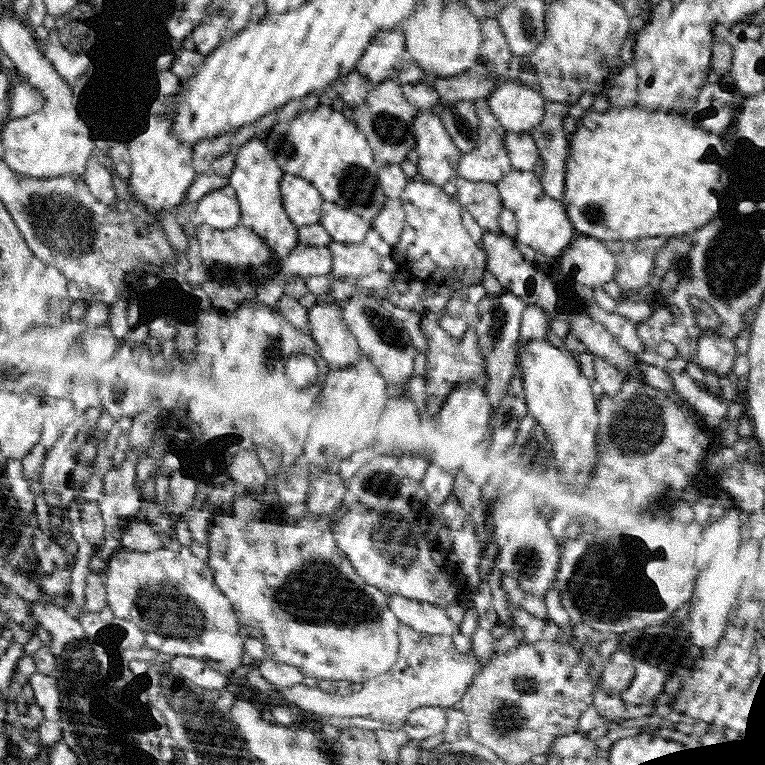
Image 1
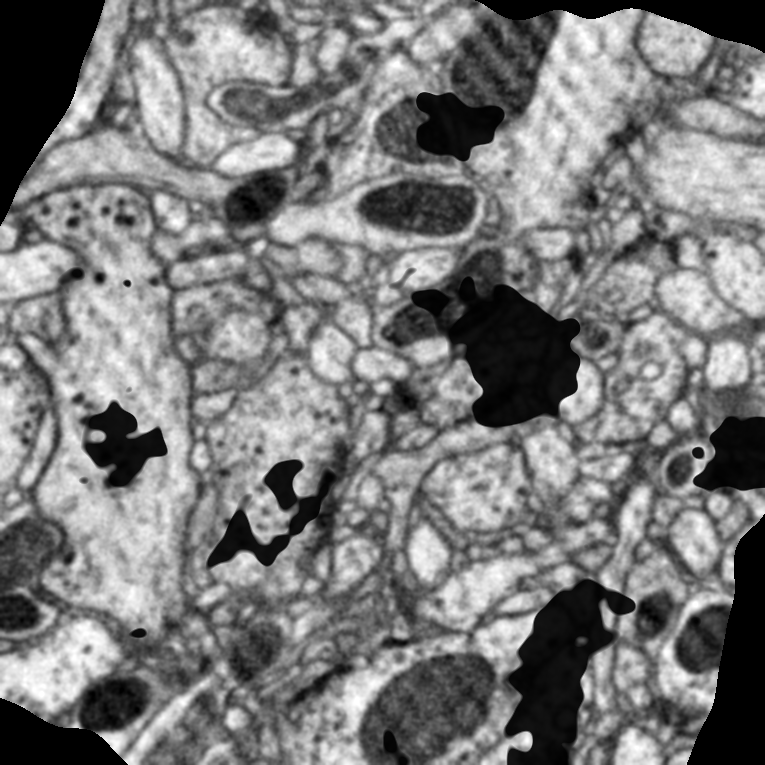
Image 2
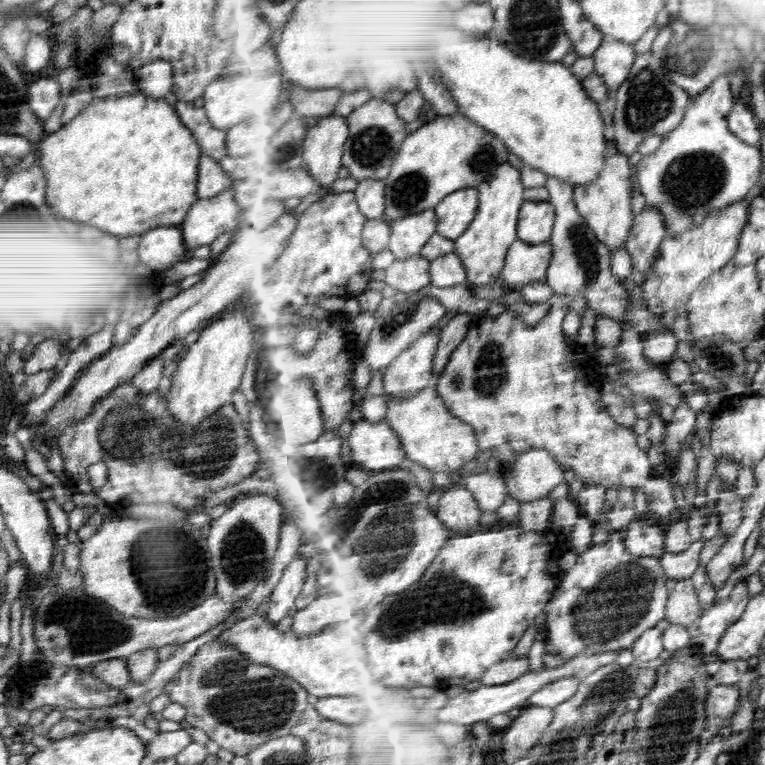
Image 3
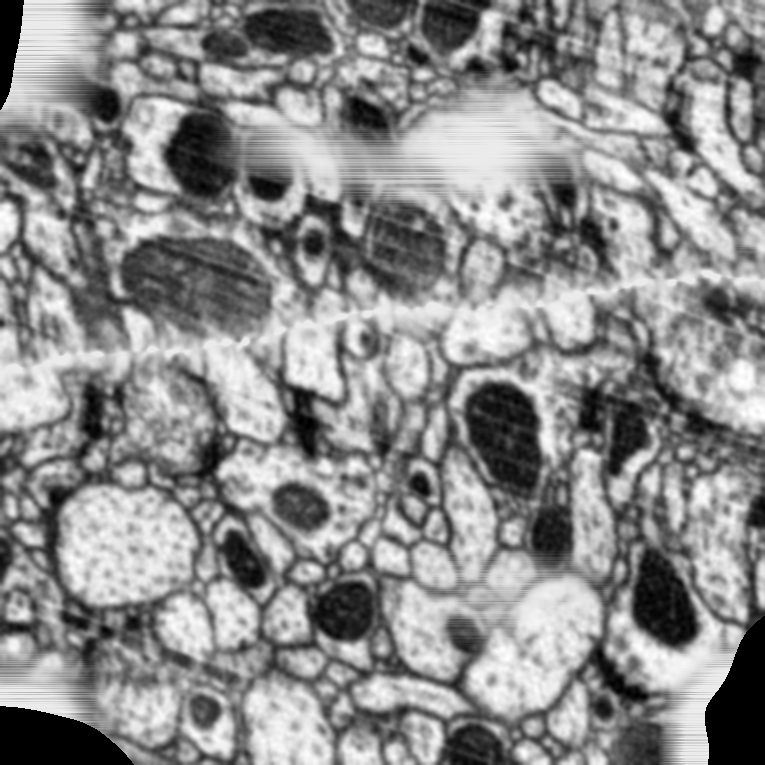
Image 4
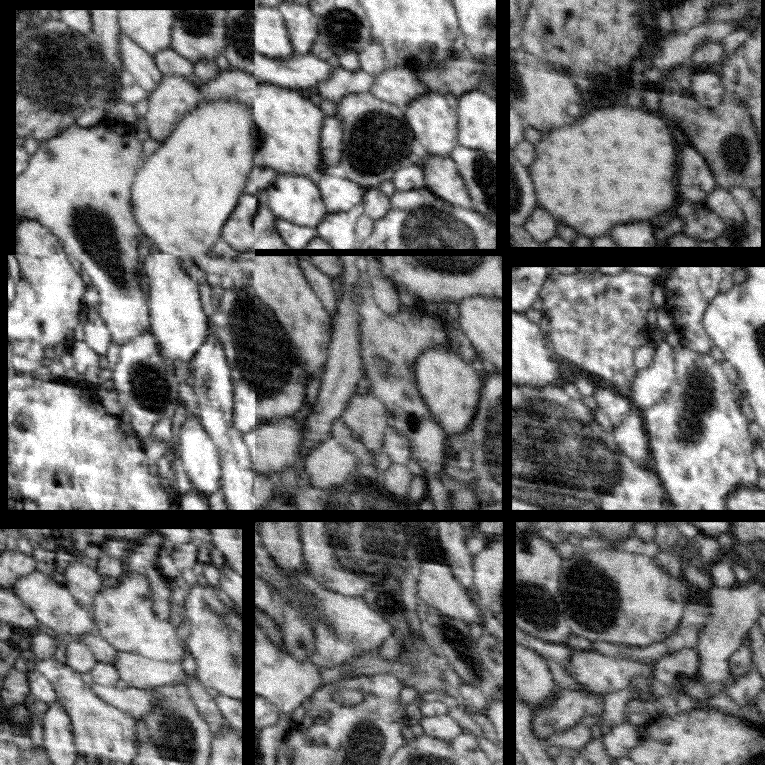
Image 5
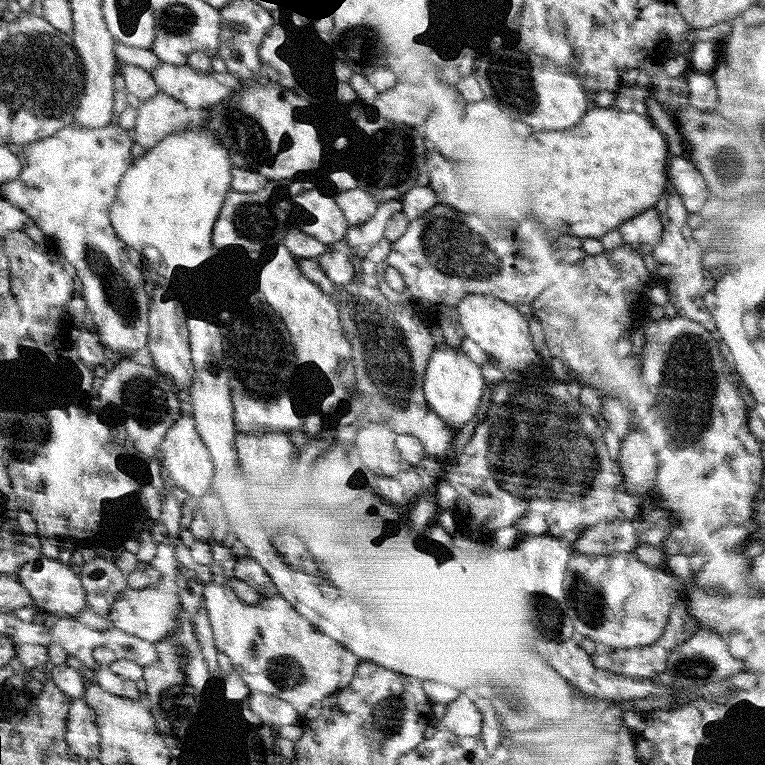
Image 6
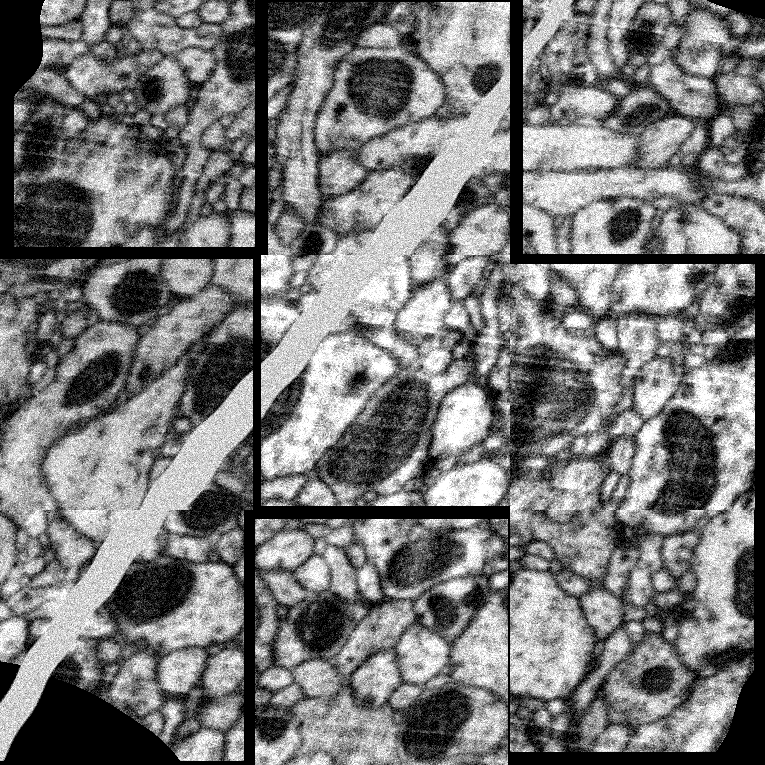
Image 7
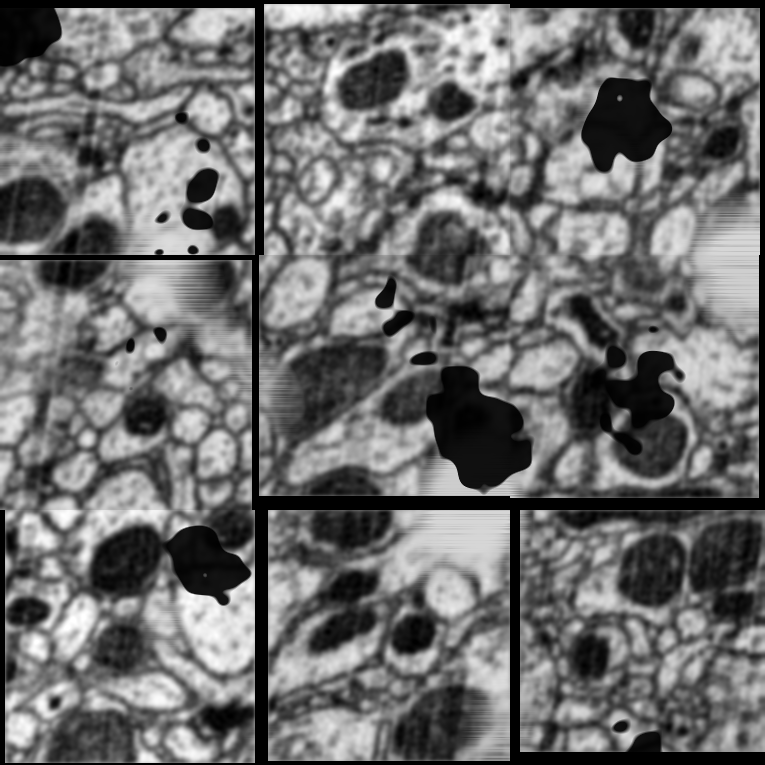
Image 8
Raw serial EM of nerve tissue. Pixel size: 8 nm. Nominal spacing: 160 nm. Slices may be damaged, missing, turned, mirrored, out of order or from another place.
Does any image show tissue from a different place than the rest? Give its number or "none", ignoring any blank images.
2

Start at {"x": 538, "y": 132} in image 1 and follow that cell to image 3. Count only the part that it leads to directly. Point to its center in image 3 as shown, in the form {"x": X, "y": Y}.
{"x": 210, "y": 180}

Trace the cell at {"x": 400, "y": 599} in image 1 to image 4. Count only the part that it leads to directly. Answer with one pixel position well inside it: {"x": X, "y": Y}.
{"x": 303, "y": 106}

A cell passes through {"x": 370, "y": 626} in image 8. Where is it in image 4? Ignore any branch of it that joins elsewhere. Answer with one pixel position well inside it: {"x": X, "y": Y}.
{"x": 658, "y": 636}

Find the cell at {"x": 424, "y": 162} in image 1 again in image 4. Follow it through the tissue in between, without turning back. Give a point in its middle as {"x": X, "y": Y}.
{"x": 284, "y": 621}

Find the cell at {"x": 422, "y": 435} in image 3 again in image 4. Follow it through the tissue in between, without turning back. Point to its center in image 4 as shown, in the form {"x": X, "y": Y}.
{"x": 483, "y": 331}

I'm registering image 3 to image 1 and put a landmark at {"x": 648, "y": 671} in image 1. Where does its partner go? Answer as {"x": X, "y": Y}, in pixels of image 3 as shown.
{"x": 121, "y": 659}

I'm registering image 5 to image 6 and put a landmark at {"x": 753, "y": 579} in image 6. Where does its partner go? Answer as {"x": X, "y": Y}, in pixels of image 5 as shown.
{"x": 764, "y": 599}

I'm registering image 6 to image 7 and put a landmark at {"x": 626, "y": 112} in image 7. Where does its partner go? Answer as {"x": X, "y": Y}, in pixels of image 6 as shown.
{"x": 517, "y": 722}

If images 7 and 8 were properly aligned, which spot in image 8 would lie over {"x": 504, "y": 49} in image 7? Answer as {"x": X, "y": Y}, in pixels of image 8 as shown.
{"x": 725, "y": 349}

